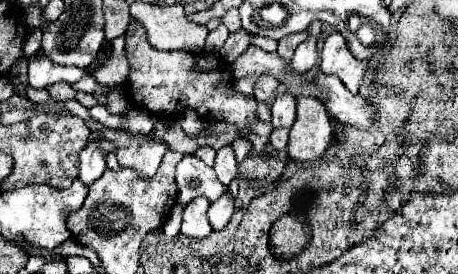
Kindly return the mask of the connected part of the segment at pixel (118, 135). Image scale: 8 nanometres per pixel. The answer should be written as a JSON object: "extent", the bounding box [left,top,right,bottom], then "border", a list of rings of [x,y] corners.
{"extent":[102,127,168,179],"border":[[[108,127],[102,131],[106,131],[104,137],[110,137],[110,141],[118,145],[116,157],[120,167],[134,169],[142,179],[154,177],[164,153],[168,151],[166,143],[154,143],[148,139],[148,135],[128,135],[124,131]]]}

